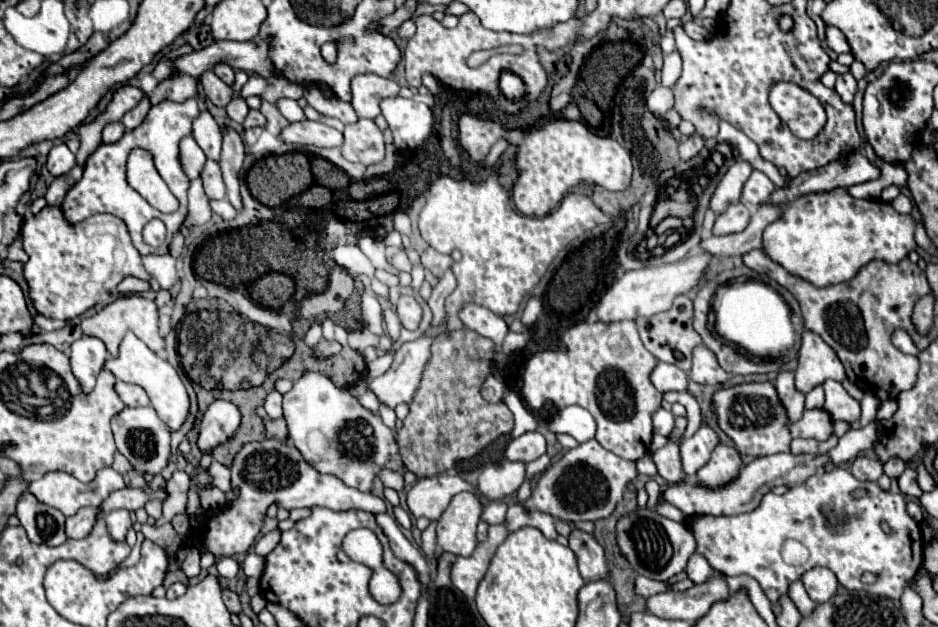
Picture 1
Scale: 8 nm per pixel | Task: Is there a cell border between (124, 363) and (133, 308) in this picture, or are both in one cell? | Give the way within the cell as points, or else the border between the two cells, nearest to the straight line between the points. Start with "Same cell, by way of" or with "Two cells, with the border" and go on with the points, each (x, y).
Two cells, with the border (109, 356), (118, 356), (120, 343), (127, 332), (132, 332), (136, 335), (154, 353), (164, 355)

